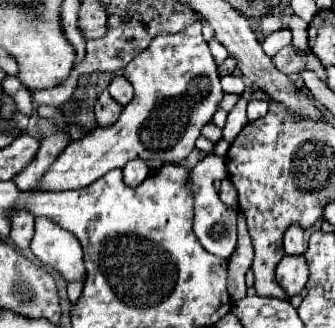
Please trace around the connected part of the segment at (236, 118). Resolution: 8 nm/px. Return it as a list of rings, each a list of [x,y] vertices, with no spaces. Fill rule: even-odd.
[[[238,99],[238,103],[228,113],[228,121],[226,121],[226,127],[224,127],[224,139],[234,141],[234,137],[238,137],[238,133],[244,129],[246,121],[248,121],[246,119],[246,101]]]

